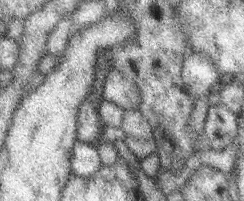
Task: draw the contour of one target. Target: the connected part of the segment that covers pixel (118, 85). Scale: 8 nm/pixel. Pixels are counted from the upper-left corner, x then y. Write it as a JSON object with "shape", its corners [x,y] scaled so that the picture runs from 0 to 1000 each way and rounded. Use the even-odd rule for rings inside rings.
{"shape":[[[467,338],[426,388],[414,478],[426,502],[496,542],[557,542],[570,512],[570,458],[553,413]]]}

